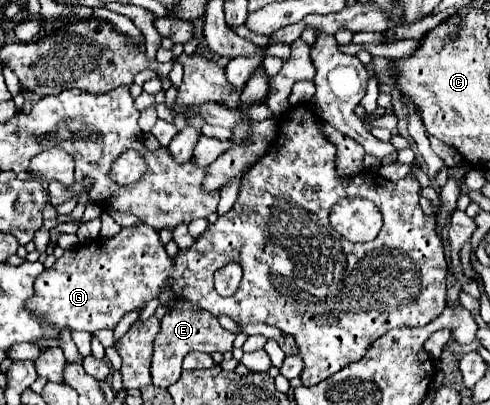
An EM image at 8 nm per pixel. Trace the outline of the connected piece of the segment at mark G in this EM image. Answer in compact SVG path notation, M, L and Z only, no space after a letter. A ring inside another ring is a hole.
M300 108L300 110L292 110L292 120L294 120L294 126L279 126L278 140L276 140L276 146L272 150L268 150L268 154L264 158L260 158L260 162L256 162L256 166L252 166L252 170L248 170L248 174L244 174L242 178L242 188L238 192L238 200L234 202L234 206L230 208L228 214L220 216L216 220L216 224L208 226L208 230L192 244L192 248L188 250L180 250L176 260L172 260L160 238L158 238L158 232L152 228L152 226L146 226L146 224L140 224L140 226L132 226L132 228L122 228L114 238L96 238L92 242L86 242L86 244L78 244L70 250L66 250L56 262L52 268L46 268L44 274L40 274L34 282L34 296L28 298L28 302L24 304L24 308L32 314L38 316L40 324L44 328L54 328L54 330L64 330L64 328L70 328L72 332L74 330L84 330L84 332L96 332L96 330L102 330L102 328L116 328L116 324L120 322L120 318L134 310L134 308L140 308L140 306L146 306L152 298L158 298L162 288L168 284L168 278L174 278L174 282L170 284L172 290L174 290L174 296L182 296L182 298L188 298L190 302L196 302L196 306L212 312L214 316L220 316L220 314L228 314L234 322L242 322L242 324L248 324L248 322L264 322L268 326L276 326L280 332L288 334L288 336L294 336L296 344L298 344L298 352L304 360L304 370L300 372L300 380L304 386L314 386L318 382L322 382L324 378L336 374L338 370L342 370L346 364L352 364L356 360L360 360L366 350L370 348L370 344L384 336L388 330L396 328L396 326L426 326L428 322L432 322L436 316L440 316L440 312L444 310L446 306L446 270L448 270L448 264L446 264L446 258L444 258L444 248L442 248L442 240L440 240L440 234L436 232L436 220L428 214L422 212L418 200L420 200L420 184L418 180L408 174L406 178L398 180L398 182L390 182L386 178L382 178L378 172L360 172L352 178L342 178L338 172L336 172L336 164L334 164L334 156L336 156L336 148L326 140L324 132L322 132L322 124L318 122L318 118L310 112L310 108ZM344 196L360 196L360 198L368 198L372 200L382 216L384 216L384 226L378 234L376 240L368 242L368 244L352 244L348 242L346 238L338 236L330 222L328 222L328 214L330 214L330 208L338 202L338 198L344 198ZM230 262L236 262L242 266L242 282L238 286L238 290L230 296L230 298L222 298L218 296L218 292L214 290L214 272L224 268L226 264Z

